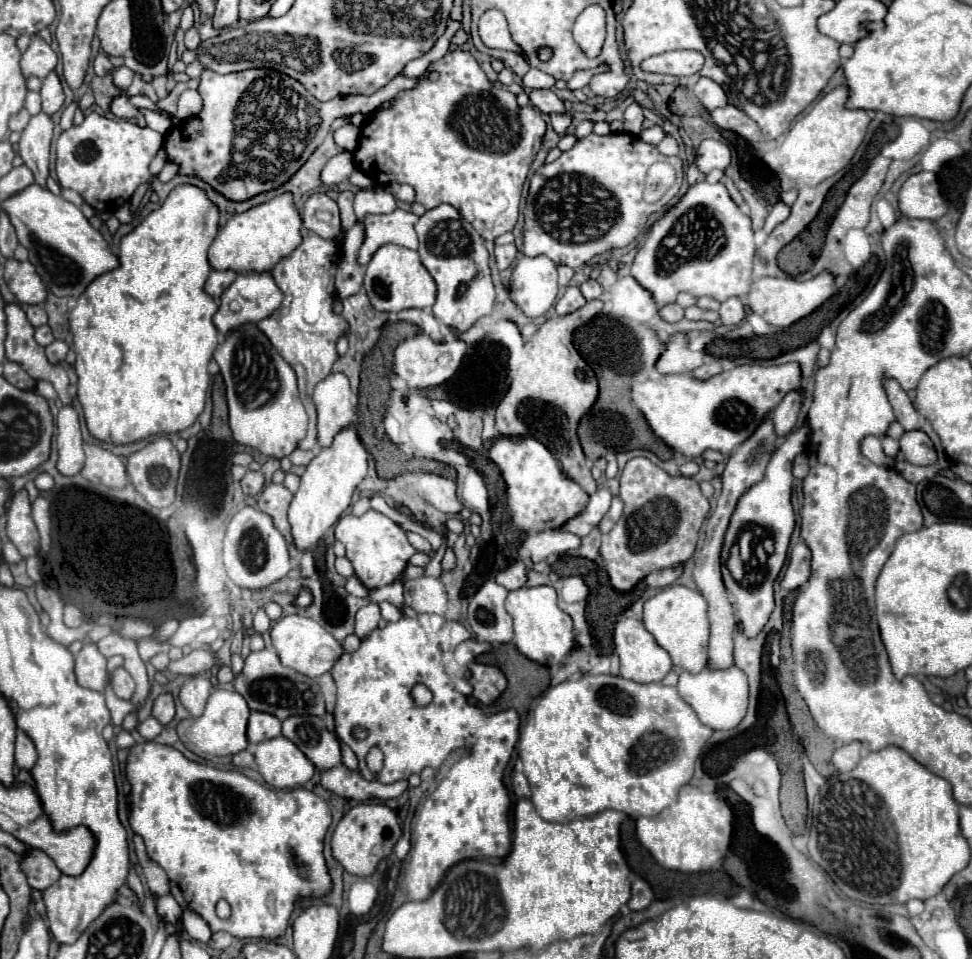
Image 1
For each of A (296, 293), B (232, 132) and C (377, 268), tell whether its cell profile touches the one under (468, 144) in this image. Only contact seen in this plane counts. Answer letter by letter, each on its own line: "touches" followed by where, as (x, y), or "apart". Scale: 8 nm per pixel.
A: apart
B: touches (406, 90)
C: apart

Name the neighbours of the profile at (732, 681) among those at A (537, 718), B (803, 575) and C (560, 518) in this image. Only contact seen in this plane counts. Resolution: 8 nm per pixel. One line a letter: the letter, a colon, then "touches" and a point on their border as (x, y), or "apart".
A: touches (693, 710)
B: apart
C: apart

